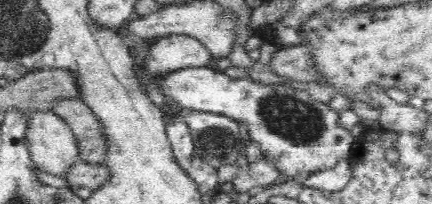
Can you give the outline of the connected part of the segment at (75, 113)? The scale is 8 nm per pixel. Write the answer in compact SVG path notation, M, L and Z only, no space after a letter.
M80 98L63 99L52 111L65 121L75 135L79 145L79 158L89 164L103 164L109 146L103 134L103 126L95 113Z

